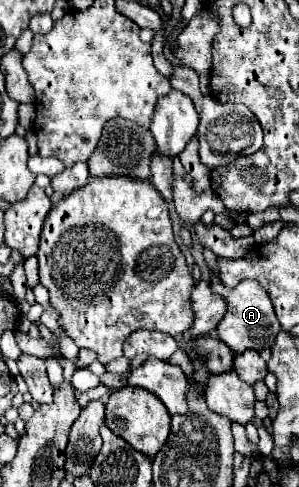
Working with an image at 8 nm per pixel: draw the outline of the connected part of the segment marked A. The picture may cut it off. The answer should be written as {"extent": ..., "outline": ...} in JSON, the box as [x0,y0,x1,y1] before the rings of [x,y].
{"extent":[210,276,282,354],"outline":[[[210,276],[210,282],[212,282],[212,290],[220,292],[220,296],[224,296],[224,300],[228,300],[228,312],[224,314],[224,320],[216,328],[218,338],[222,342],[226,342],[236,354],[242,354],[246,350],[260,352],[260,350],[272,348],[272,344],[282,328],[274,314],[268,292],[264,292],[264,288],[260,284],[256,284],[256,280],[242,280],[236,288],[222,286],[214,276]]]}

